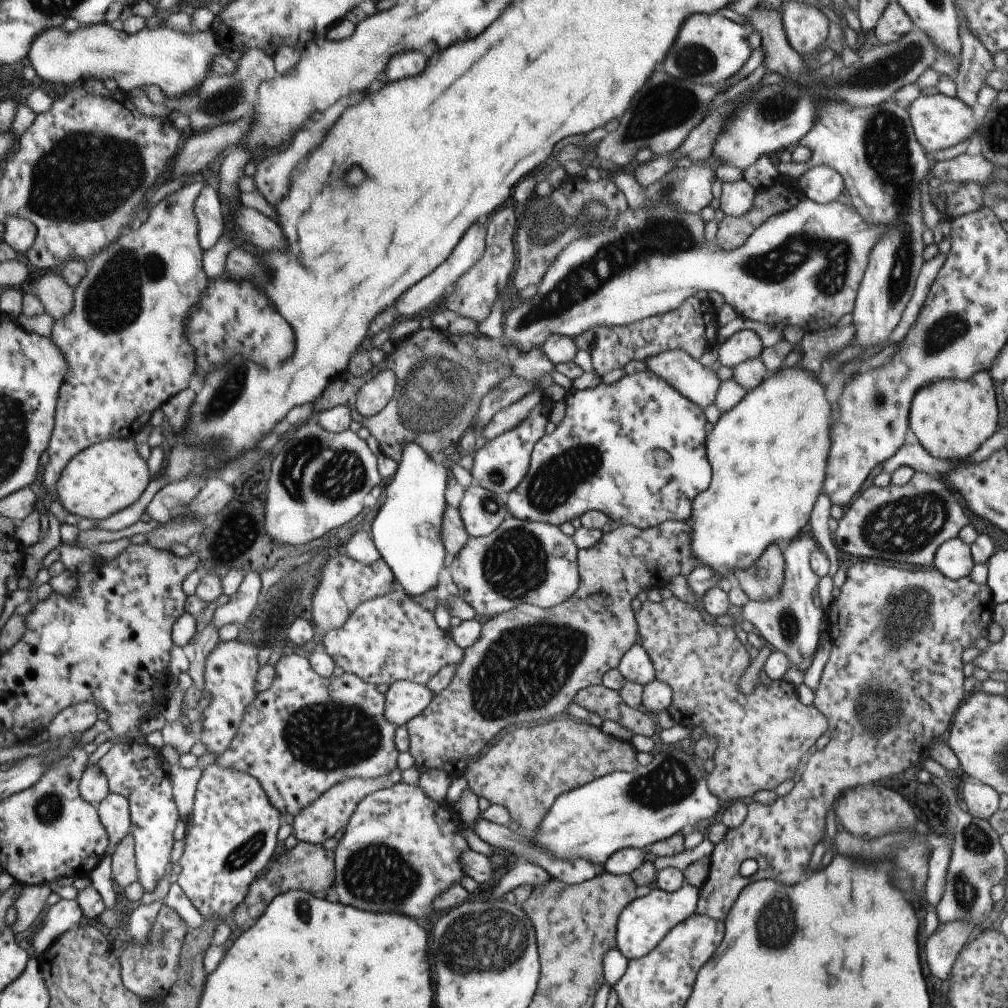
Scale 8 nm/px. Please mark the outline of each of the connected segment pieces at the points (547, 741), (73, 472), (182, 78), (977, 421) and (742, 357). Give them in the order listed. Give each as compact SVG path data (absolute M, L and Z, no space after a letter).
M563 712L547 719L543 724L517 725L501 736L493 746L489 746L489 750L481 758L469 760L463 777L478 798L489 802L490 805L504 806L513 822L536 831L539 821L561 793L583 786L613 771L632 771L638 765L634 752L634 747L629 741L616 739L588 721L580 721Z
M111 439L94 444L75 456L63 471L53 494L69 512L102 521L137 503L153 478L147 459L139 454L135 440Z
M107 22L93 27L77 28L75 31L67 32L60 26L47 27L41 36L38 36L32 44L29 64L39 77L45 82L58 84L59 86L71 86L87 79L100 81L113 78L121 90L130 93L138 88L146 88L149 85L157 85L163 89L165 96L170 99L177 98L181 94L191 92L199 83L202 84L203 77L211 72L209 68L211 58L221 54L219 41L213 38L211 31L192 30L192 34L185 35L167 29L164 25L158 29L145 27L136 35L130 35L124 30L118 31Z
M977 372L975 376L967 378L967 380L937 380L935 384L927 384L925 388L921 387L918 391L915 391L913 397L910 400L910 407L908 408L908 428L909 434L913 434L918 440L918 443L924 448L926 453L929 453L932 457L941 459L942 461L959 461L965 460L969 455L976 452L982 442L985 442L997 429L997 405L995 404L995 394L993 394L993 382L989 378L987 372Z
M747 326L729 335L717 347L720 366L731 369L743 361L759 358L763 349L759 335Z

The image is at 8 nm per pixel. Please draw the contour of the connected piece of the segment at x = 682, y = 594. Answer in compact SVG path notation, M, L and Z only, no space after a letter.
M799 533L794 536L794 539L789 539L781 551L784 565L781 588L778 593L766 601L748 600L740 608L741 612L737 617L728 617L726 614L721 616L705 614L684 576L679 576L679 574L671 576L668 583L663 587L667 588L671 595L677 597L679 601L701 611L700 614L709 621L729 625L732 628L735 621L741 623L743 620L747 620L754 626L755 632L763 642L767 643L772 650L781 651L781 654L785 655L789 665L795 665L801 671L805 671L809 668L812 655L818 646L821 633L819 623L823 616L823 610L811 601L819 577L811 570L810 553L817 548L819 548L818 544L809 533Z

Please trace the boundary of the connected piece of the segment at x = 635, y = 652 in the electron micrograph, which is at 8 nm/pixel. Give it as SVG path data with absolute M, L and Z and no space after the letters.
M638 641L623 653L617 669L626 681L639 683L641 686L654 679L650 658Z

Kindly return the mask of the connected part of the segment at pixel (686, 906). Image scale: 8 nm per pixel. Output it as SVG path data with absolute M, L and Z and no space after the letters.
M683 883L673 892L665 892L653 886L644 896L635 897L618 916L614 936L616 940L615 948L627 961L647 954L659 944L671 928L694 913L698 894L698 888Z

